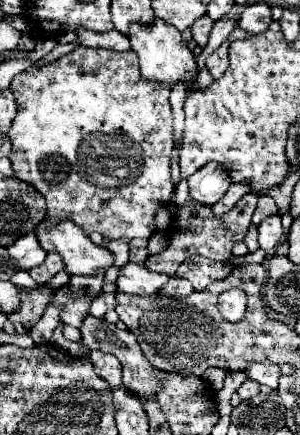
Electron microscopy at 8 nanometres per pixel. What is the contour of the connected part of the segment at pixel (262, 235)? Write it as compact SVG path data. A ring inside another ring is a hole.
M271 215L259 223L259 247L265 253L275 251L275 247L281 243L281 237L283 237L283 227L279 215Z

